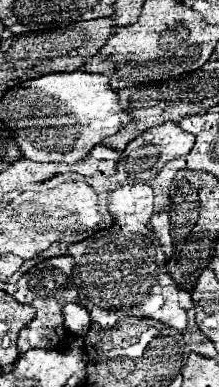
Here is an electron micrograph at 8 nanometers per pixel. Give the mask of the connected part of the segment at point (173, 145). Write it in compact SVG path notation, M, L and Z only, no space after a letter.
M166 121L162 125L156 125L156 127L150 127L146 133L140 133L120 155L118 159L118 175L116 175L116 181L124 179L124 177L136 177L136 179L152 179L156 177L156 173L164 167L164 163L168 163L170 159L176 159L176 157L182 157L186 155L192 147L194 147L194 135L184 131L178 123L172 123L172 121Z

